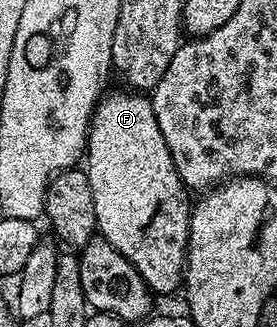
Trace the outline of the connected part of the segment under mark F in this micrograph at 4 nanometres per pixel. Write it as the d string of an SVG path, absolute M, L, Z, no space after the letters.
M145 93L125 94L129 95L106 94L93 108L83 163L89 173L91 193L95 193L95 217L100 238L115 245L115 249L135 265L139 277L143 277L154 296L161 297L171 294L176 287L178 290L185 277L191 195L175 169L175 161L171 161L171 149L167 149L159 121L155 121L152 98Z

